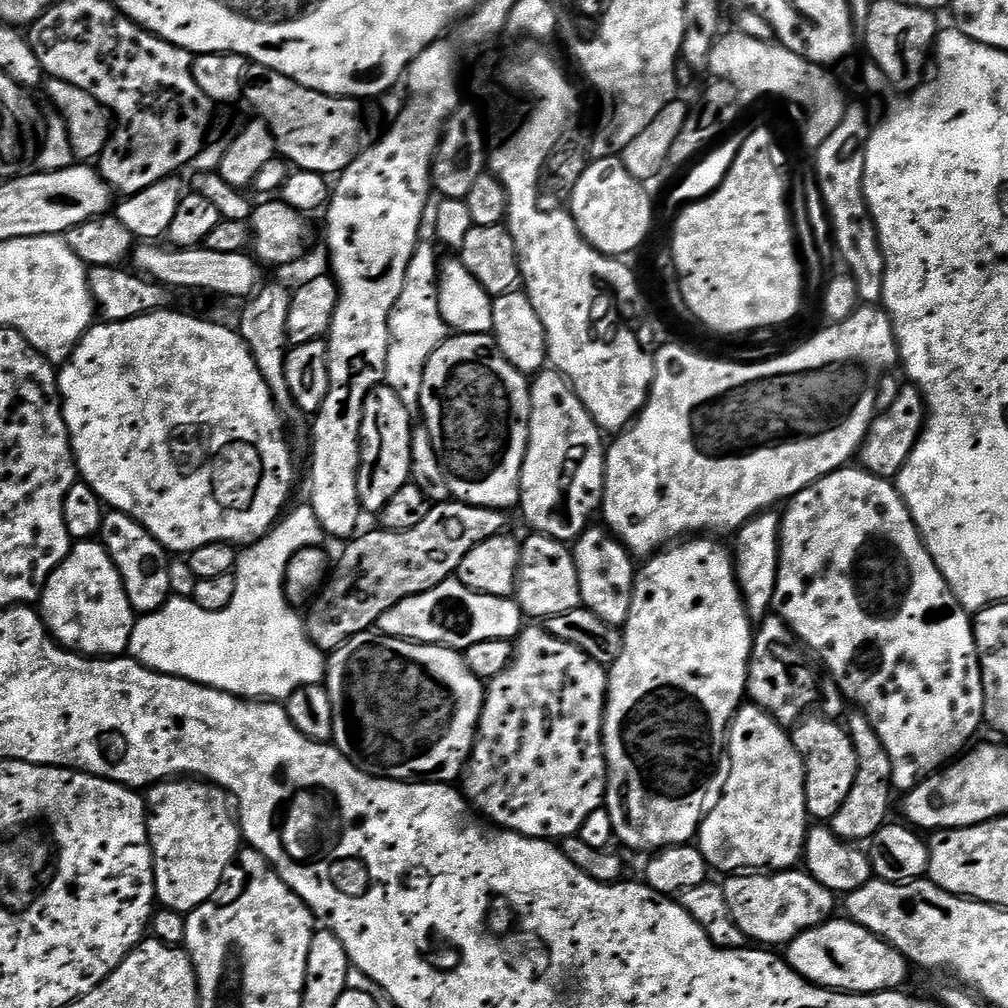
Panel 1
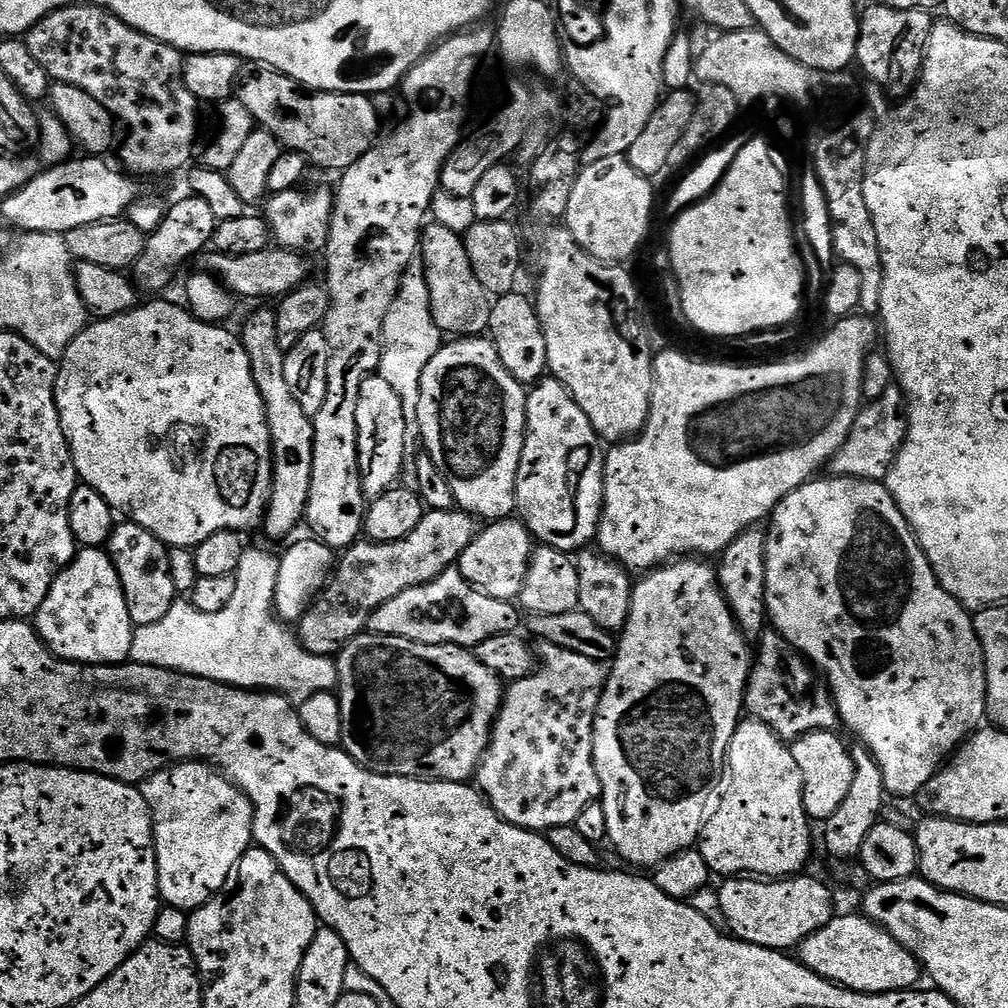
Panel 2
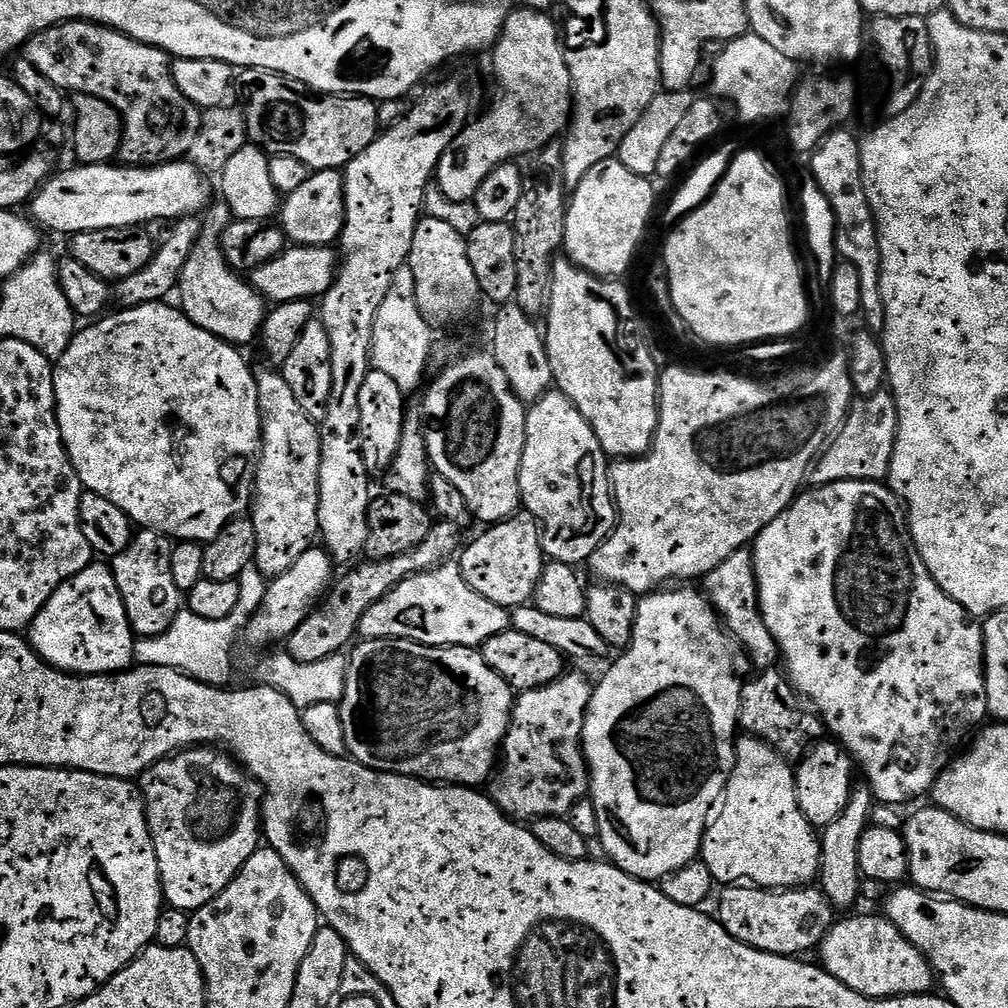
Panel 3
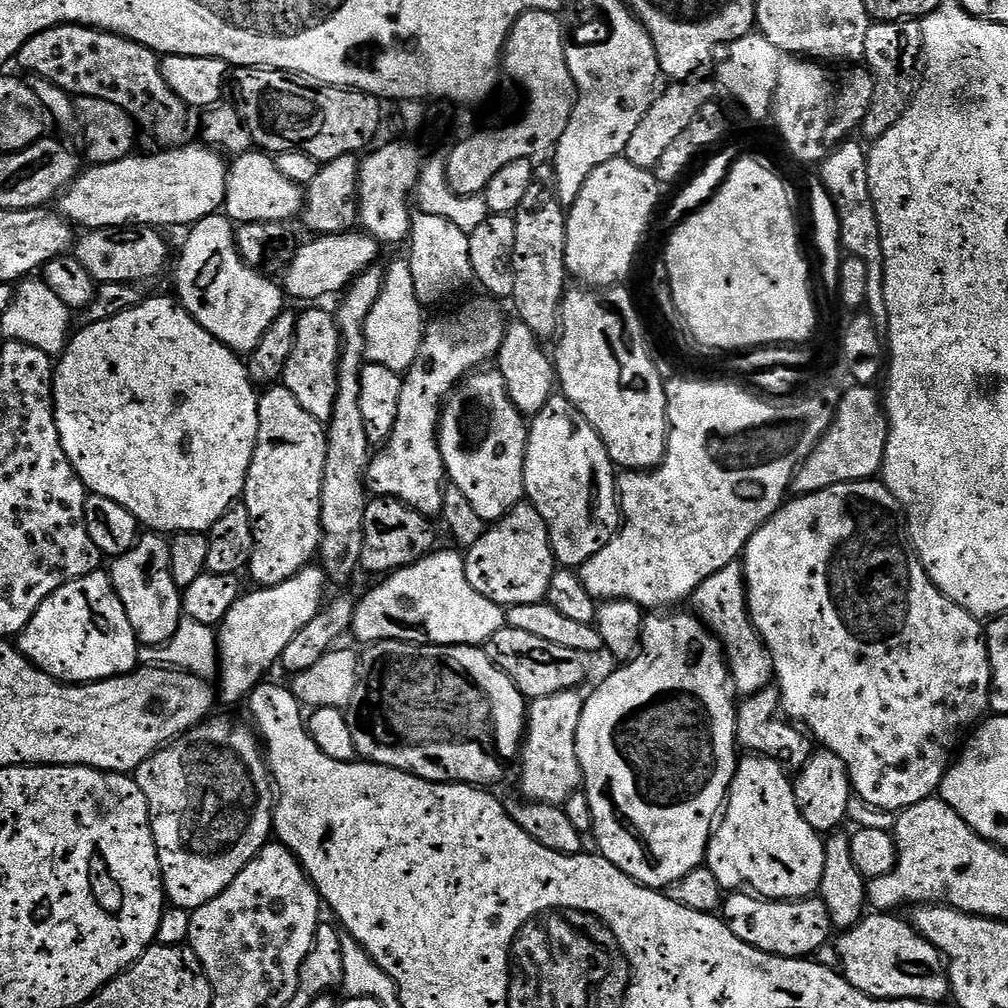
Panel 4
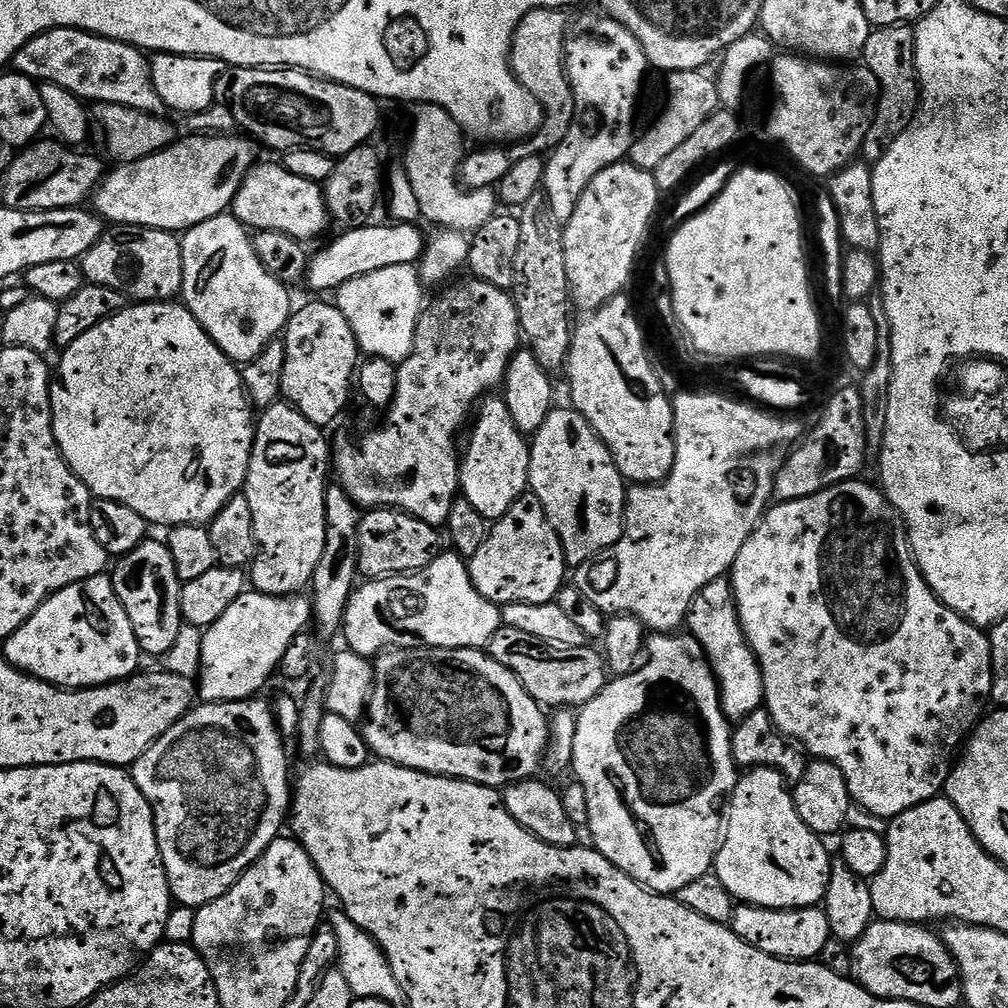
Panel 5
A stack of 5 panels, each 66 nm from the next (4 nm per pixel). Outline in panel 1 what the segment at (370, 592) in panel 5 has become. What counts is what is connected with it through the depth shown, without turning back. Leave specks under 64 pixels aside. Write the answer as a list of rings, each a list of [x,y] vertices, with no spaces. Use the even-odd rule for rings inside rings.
[[[458,579],[444,580],[434,590],[398,602],[382,614],[378,628],[385,636],[413,640],[415,644],[443,644],[445,648],[463,650],[478,642],[515,641],[525,627],[526,617],[515,599],[491,596],[470,590]]]

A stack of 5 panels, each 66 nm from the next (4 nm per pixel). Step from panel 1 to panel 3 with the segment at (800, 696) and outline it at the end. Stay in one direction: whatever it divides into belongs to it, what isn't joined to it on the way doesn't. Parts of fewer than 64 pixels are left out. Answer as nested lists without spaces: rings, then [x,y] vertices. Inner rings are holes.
[[[779,667],[765,668],[757,676],[760,676],[757,680],[752,680],[749,684],[747,681],[741,687],[739,727],[747,735],[765,740],[785,760],[789,762],[803,760],[810,742],[820,742],[825,739],[826,729],[823,719],[805,707],[787,671]]]

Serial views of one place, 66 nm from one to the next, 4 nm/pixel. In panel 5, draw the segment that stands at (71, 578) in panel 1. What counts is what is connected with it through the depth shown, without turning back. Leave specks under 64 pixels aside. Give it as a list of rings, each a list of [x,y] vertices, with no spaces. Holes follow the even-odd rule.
[[[108,574],[91,576],[77,584],[66,586],[43,600],[36,613],[13,636],[3,641],[2,648],[3,659],[13,668],[27,672],[36,680],[55,684],[60,690],[99,688],[101,684],[127,680],[128,677],[137,675],[141,667],[140,660],[142,661],[138,638],[134,638],[134,626],[130,626],[126,610],[122,610],[122,602],[118,602],[118,594],[114,594],[112,578]]]

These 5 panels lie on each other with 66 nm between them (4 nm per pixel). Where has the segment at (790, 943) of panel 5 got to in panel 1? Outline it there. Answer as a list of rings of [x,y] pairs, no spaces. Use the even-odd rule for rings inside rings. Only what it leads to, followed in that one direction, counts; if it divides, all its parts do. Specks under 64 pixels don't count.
[[[807,870],[765,871],[763,874],[732,874],[723,881],[730,918],[749,941],[760,946],[786,946],[806,930],[833,919],[837,897]]]

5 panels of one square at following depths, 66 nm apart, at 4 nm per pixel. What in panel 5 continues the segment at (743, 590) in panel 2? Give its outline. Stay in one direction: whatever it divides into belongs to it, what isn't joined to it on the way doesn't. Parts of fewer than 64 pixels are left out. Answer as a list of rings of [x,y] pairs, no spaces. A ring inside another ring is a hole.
[[[720,576],[710,582],[710,586],[702,586],[702,590],[698,590],[694,602],[690,602],[686,628],[704,648],[719,685],[720,709],[724,711],[724,717],[730,722],[738,722],[761,707],[764,703],[764,675],[740,625],[732,581],[728,576]]]

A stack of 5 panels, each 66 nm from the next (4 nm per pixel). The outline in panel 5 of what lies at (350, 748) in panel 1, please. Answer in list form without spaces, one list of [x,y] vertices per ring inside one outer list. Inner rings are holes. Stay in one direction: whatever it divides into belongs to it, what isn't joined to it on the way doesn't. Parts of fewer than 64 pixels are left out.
[[[390,648],[380,653],[374,660],[372,674],[372,694],[368,697],[366,715],[362,720],[364,741],[368,744],[368,751],[377,761],[385,764],[397,764],[410,770],[418,770],[435,776],[449,776],[455,780],[465,780],[481,784],[487,788],[503,790],[509,784],[517,784],[519,780],[531,780],[543,767],[544,757],[548,749],[548,733],[550,720],[545,709],[518,682],[518,678],[506,666],[502,666],[487,651],[479,648]]]

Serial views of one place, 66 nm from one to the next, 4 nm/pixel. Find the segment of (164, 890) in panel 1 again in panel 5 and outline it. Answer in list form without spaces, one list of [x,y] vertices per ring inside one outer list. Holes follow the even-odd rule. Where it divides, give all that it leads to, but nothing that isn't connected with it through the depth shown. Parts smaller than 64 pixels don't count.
[[[253,698],[247,700],[222,701],[220,703],[197,703],[186,715],[162,738],[158,738],[151,746],[136,759],[131,765],[130,775],[138,790],[150,802],[152,807],[152,817],[156,827],[156,837],[158,838],[158,850],[164,863],[164,873],[168,876],[168,888],[172,892],[173,901],[177,905],[185,908],[200,908],[204,904],[214,902],[222,898],[230,889],[236,885],[238,878],[248,867],[261,856],[280,835],[280,827],[285,827],[286,817],[289,815],[292,806],[292,794],[294,791],[293,781],[288,780],[288,760],[284,757],[284,740],[275,719],[274,708],[271,703],[267,704],[263,698]]]

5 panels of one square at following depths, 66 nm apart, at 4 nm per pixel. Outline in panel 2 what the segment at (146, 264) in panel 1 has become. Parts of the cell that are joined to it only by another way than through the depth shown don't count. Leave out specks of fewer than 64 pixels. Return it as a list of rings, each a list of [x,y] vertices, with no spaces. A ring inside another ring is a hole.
[[[270,246],[265,252],[259,252],[258,254],[242,255],[242,256],[227,256],[221,252],[215,250],[208,250],[199,257],[198,264],[205,273],[215,277],[228,289],[232,296],[241,298],[245,296],[248,300],[256,300],[259,296],[273,296],[273,298],[279,298],[285,296],[288,292],[293,292],[301,284],[305,283],[309,279],[308,276],[308,264],[303,255],[298,252],[289,252],[287,248],[279,246]]]

